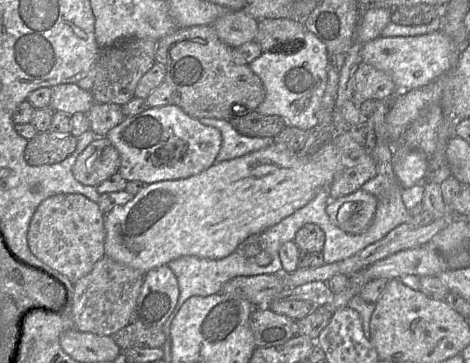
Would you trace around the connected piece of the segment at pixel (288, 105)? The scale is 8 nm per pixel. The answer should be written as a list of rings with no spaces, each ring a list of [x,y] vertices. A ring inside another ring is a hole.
[[[307,30],[303,39],[292,41],[298,42],[294,46],[288,45],[284,52],[263,52],[248,65],[265,88],[265,99],[257,111],[280,116],[287,125],[309,131],[318,124],[317,113],[327,85],[328,53],[325,44]],[[290,46],[293,47],[289,49]]]

